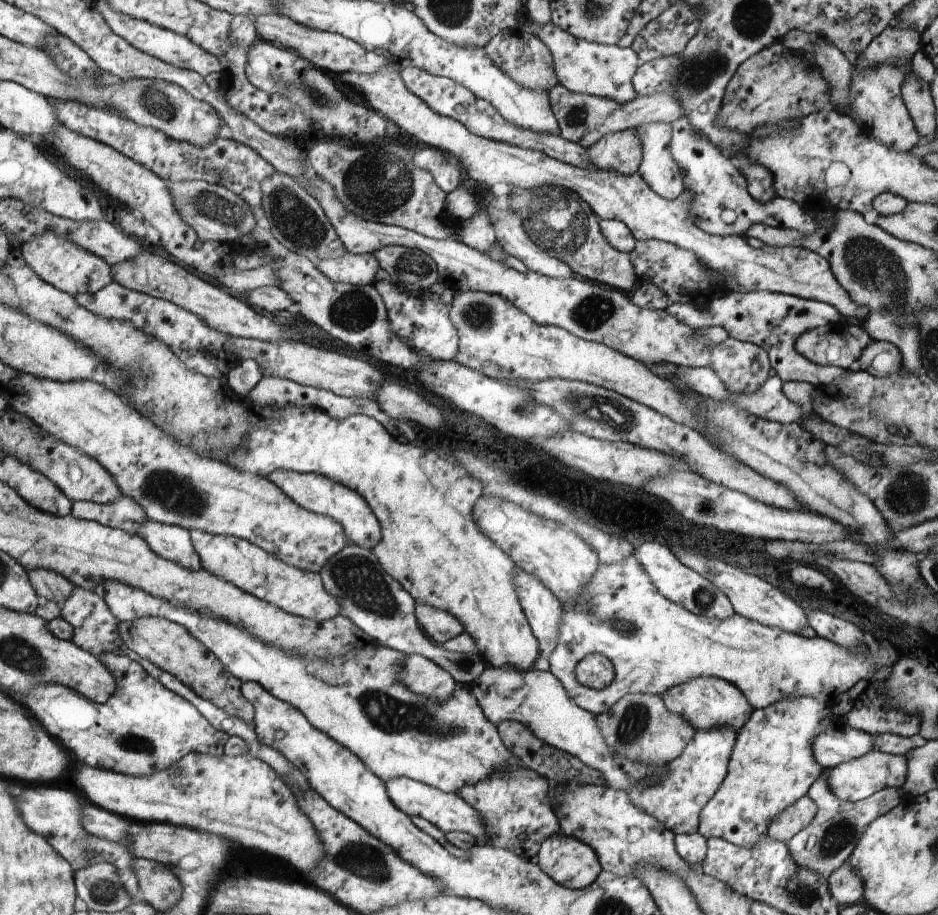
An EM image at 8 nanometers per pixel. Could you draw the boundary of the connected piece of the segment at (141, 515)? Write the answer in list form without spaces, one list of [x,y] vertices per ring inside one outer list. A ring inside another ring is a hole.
[[[130,497],[120,498],[112,504],[78,500],[71,508],[71,515],[77,519],[99,521],[113,529],[120,529],[136,535],[138,528],[148,519],[144,509]]]

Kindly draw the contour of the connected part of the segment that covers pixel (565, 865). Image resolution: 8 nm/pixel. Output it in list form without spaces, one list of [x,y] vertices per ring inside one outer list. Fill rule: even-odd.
[[[562,833],[543,843],[537,864],[556,884],[567,889],[590,886],[603,871],[599,855],[591,845]]]

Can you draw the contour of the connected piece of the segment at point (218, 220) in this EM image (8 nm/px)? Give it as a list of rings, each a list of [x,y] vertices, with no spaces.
[[[198,179],[180,182],[168,180],[166,183],[171,189],[174,205],[179,209],[180,216],[192,225],[204,240],[232,243],[238,246],[252,232],[255,225],[254,215],[250,212],[248,204],[240,196],[236,196],[231,189]]]

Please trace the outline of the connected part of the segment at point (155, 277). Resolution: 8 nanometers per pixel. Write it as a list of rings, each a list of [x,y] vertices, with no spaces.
[[[145,250],[134,259],[126,260],[126,262],[113,267],[115,281],[124,285],[124,288],[172,301],[174,304],[180,305],[180,308],[196,313],[196,316],[199,316],[210,328],[218,332],[229,336],[264,341],[284,338],[284,329],[274,320],[270,320],[264,314],[258,314],[254,307],[250,308],[244,300],[239,300],[225,290],[220,290],[212,282],[202,280],[200,276],[188,272],[186,268],[178,266],[172,260],[166,260],[156,254],[148,254],[148,251]]]

